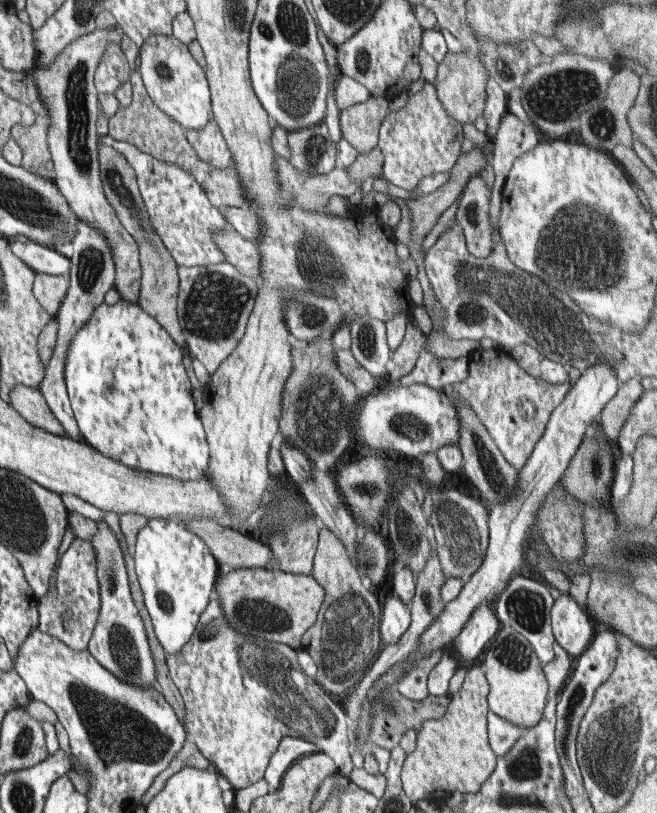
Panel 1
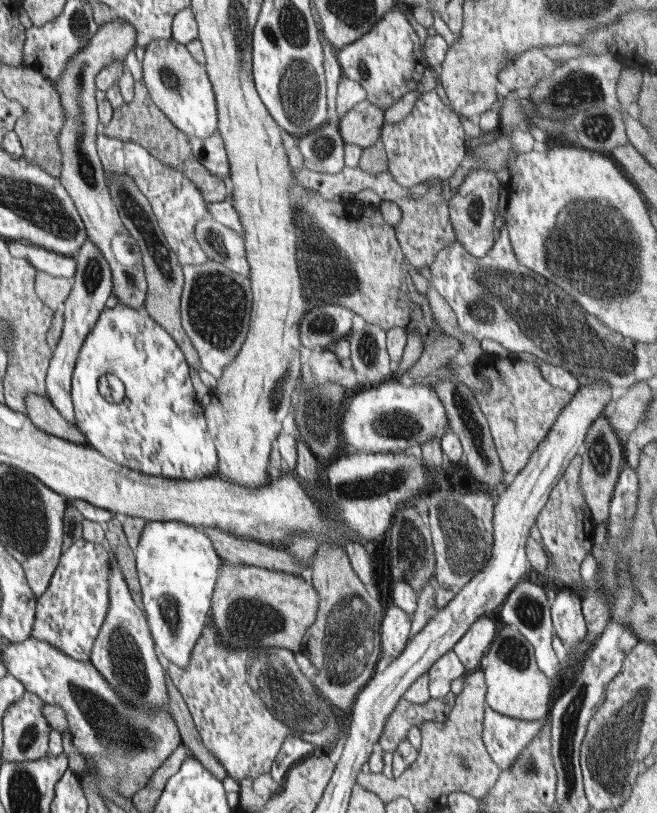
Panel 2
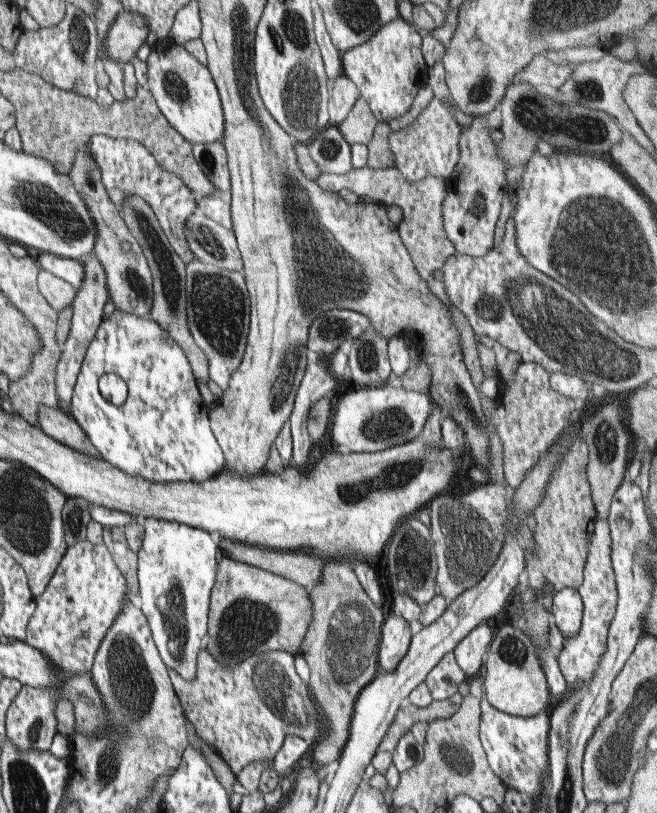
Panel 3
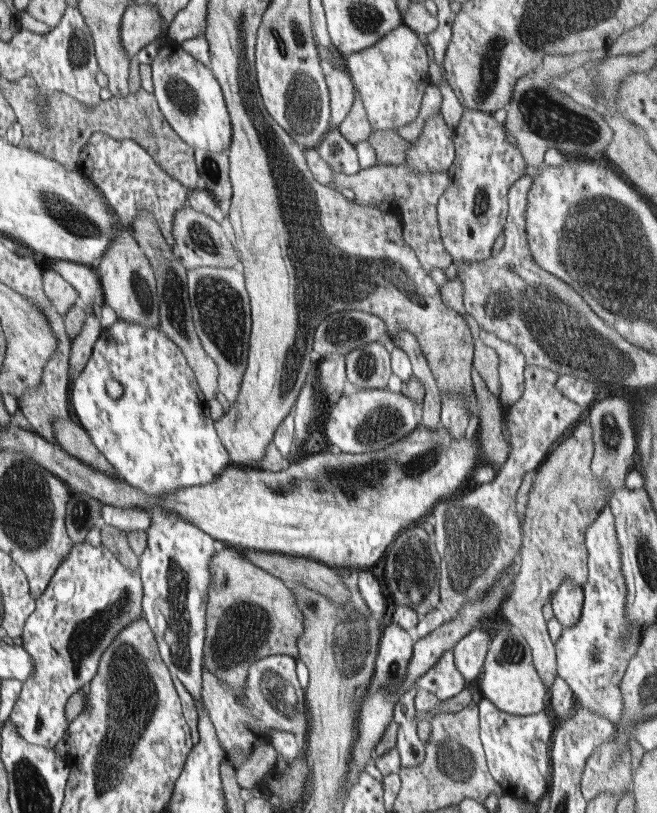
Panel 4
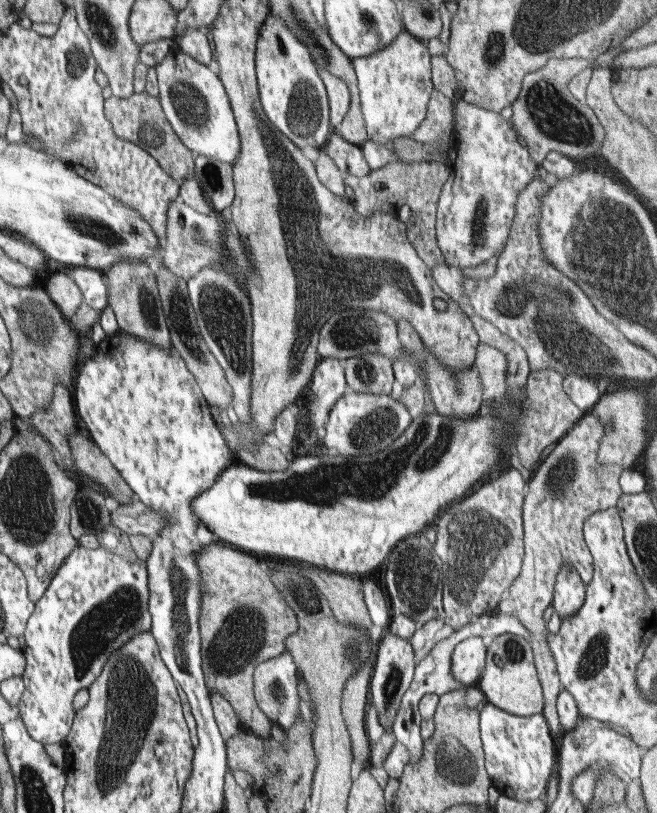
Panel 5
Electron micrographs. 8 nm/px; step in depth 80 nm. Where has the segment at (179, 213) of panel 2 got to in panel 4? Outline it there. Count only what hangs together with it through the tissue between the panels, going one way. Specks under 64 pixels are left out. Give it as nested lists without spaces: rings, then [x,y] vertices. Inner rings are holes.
[[[102,131],[93,132],[80,151],[77,169],[82,176],[87,176],[99,188],[120,218],[130,224],[141,210],[147,210],[154,217],[166,242],[173,245],[173,218],[176,211],[186,207],[188,188],[180,184],[179,180],[172,178],[163,168],[160,168],[160,165],[155,162],[155,158],[143,146],[130,139],[115,139]]]

